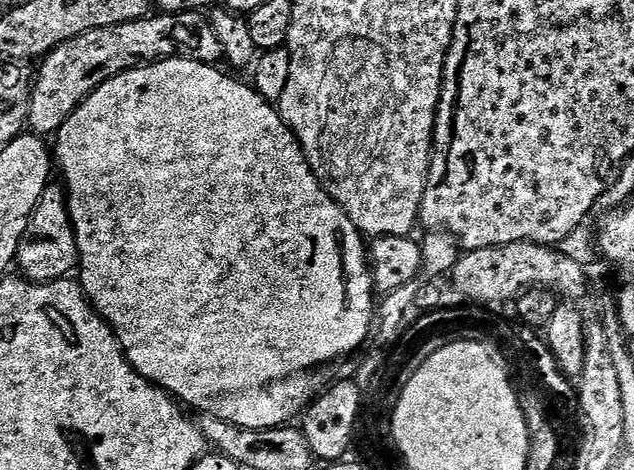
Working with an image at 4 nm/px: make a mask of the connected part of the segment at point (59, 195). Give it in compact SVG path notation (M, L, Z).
M51 184L44 188L32 216L28 220L28 228L18 245L16 266L31 282L57 282L75 273L79 265L78 241L74 235L74 225L70 219L70 208L66 191L61 185Z

